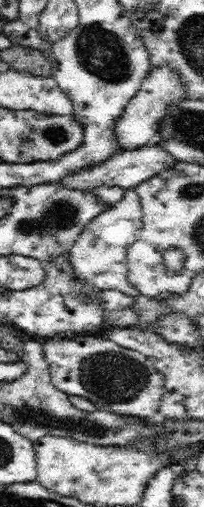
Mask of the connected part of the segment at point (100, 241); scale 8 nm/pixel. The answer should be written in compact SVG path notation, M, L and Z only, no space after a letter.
M135 187L125 188L121 200L113 205L107 212L99 214L91 224L81 233L77 242L67 254L71 272L75 280L99 290L115 288L125 294L139 294L127 280L127 261L125 248L135 242L143 224L142 205L140 196Z

